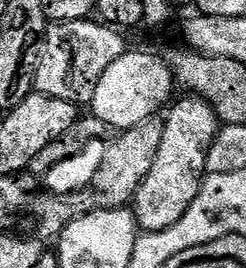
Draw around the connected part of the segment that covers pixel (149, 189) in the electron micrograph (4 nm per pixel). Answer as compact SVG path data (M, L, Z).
M188 98L182 99L173 108L172 118L163 119L161 144L157 148L156 158L148 174L134 190L135 220L145 231L166 229L179 219L189 199L197 191L202 178L200 169L206 166L206 151L218 129L218 119L212 105L202 98Z

